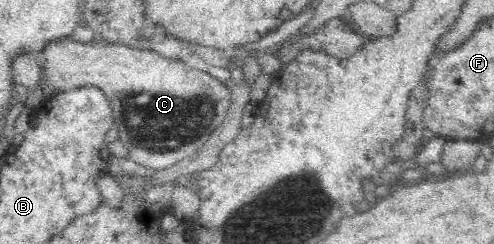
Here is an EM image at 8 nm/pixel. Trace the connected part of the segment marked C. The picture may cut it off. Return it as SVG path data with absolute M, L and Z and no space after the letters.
M72 36L52 41L41 51L45 57L45 69L40 83L44 92L62 92L80 86L96 86L107 95L113 109L118 140L129 151L128 158L142 167L161 170L182 159L190 158L208 141L209 135L226 119L231 108L231 91L228 84L213 78L209 72L198 69L194 63L184 64L180 59L171 60L142 47L123 44L99 45L95 40L80 43Z

